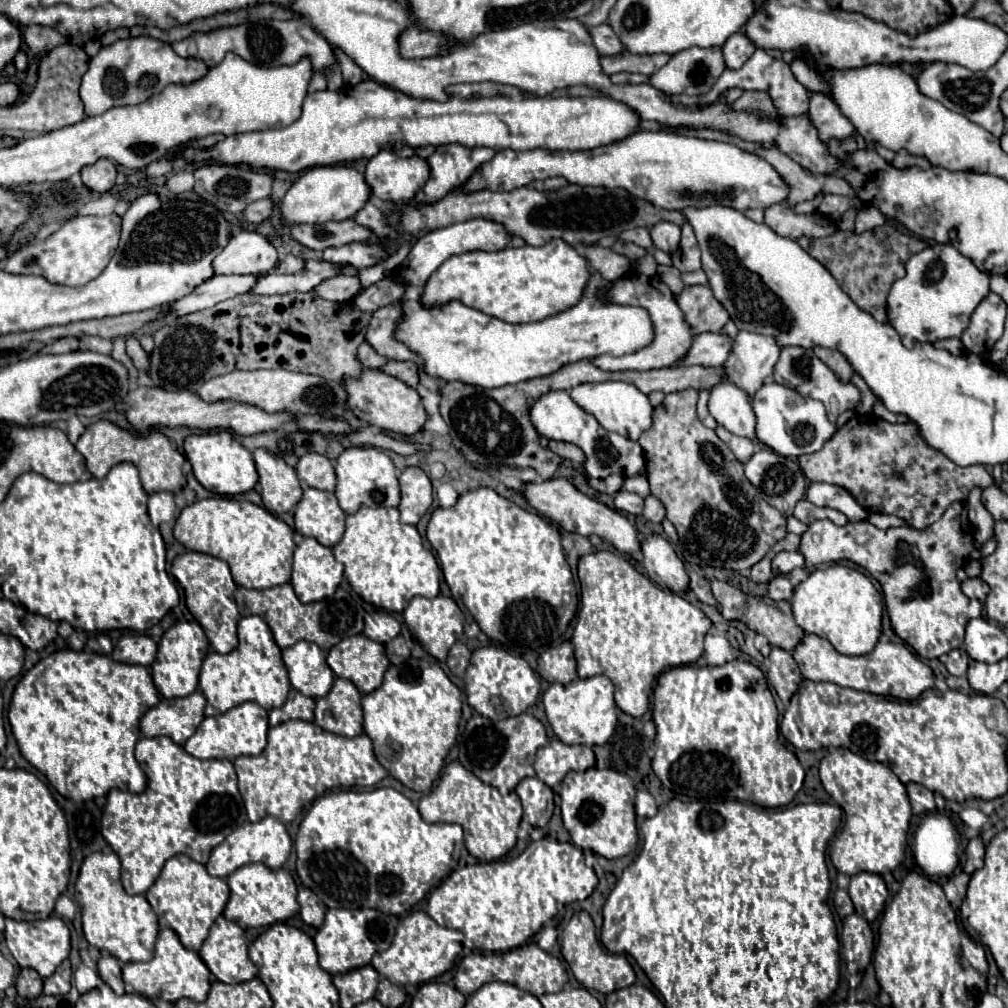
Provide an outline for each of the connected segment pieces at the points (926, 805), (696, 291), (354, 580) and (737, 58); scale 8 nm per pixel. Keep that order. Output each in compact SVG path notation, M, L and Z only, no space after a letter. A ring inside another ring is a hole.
M907 783L907 795L911 799L911 807L915 815L923 815L923 813L931 813L935 811L935 801L933 801L933 793L929 789L925 789L919 783Z
M705 285L683 287L683 291L677 295L677 305L685 313L687 323L693 327L693 333L717 333L729 321L729 313L713 297L713 291Z
M361 507L357 513L347 515L345 521L345 533L341 541L333 547L333 555L339 563L345 565L345 577L351 583L353 591L361 595L367 603L373 603L375 607L381 607L385 611L401 613L407 603L421 595L421 597L437 597L439 593L439 577L441 569L437 565L437 559L429 549L423 547L423 539L417 533L413 525L403 525L399 521L397 509L387 507Z
M745 33L731 35L723 45L725 65L729 69L739 69L755 53L755 49L757 47L753 45L753 41L749 41L749 37L745 37Z

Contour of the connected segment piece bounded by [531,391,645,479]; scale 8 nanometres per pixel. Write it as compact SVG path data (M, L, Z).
M549 391L541 399L537 399L537 403L531 407L531 421L537 433L541 433L543 437L577 445L585 453L583 469L589 479L605 479L609 475L635 477L641 475L645 469L645 457L641 445L629 437L621 437L619 433L611 433L603 429L591 413L583 411L569 397L567 391Z

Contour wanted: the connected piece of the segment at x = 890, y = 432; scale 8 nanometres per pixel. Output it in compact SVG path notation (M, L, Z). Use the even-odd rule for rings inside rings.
M871 413L849 419L821 451L801 455L799 465L809 481L839 485L869 513L897 515L915 529L925 529L941 519L945 509L955 501L965 501L975 485L993 483L983 465L959 467L945 453L929 447L915 423L893 425Z

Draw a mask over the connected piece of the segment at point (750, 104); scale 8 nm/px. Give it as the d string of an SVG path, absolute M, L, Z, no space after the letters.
M745 91L745 93L733 103L733 109L759 111L759 113L763 113L765 117L771 117L771 119L777 117L777 111L775 111L775 107L773 107L773 101L771 101L769 93L763 93L763 91Z

